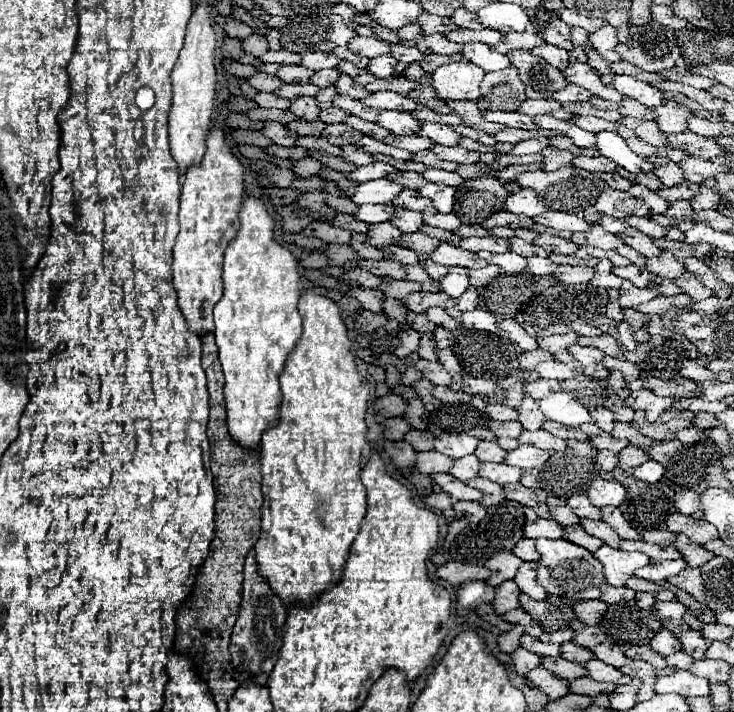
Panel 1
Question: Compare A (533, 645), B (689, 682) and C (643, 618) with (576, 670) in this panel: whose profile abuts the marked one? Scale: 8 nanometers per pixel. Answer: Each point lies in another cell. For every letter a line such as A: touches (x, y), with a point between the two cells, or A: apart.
A: touches (550, 656)
B: apart
C: apart

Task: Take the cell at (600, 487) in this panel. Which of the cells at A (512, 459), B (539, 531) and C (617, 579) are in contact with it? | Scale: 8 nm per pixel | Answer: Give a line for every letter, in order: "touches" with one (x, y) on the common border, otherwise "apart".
A: apart
B: apart
C: apart

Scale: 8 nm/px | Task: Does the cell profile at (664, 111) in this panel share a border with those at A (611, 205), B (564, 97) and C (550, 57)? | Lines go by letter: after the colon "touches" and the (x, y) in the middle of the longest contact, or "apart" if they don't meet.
A: apart
B: apart
C: apart

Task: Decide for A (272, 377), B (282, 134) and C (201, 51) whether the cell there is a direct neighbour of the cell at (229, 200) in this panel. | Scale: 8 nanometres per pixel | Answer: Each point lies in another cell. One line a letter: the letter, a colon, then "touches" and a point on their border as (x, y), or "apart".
A: touches (223, 264)
B: apart
C: touches (203, 155)

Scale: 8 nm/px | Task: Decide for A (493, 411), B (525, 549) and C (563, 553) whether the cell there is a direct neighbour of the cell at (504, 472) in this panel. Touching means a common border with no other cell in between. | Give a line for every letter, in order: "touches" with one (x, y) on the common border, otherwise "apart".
A: apart
B: apart
C: apart

